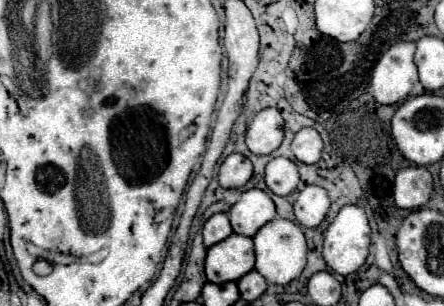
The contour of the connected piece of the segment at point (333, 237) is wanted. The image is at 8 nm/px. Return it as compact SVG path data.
M343 206L325 232L323 258L335 274L347 276L365 262L369 244L371 228L365 212L359 206Z

